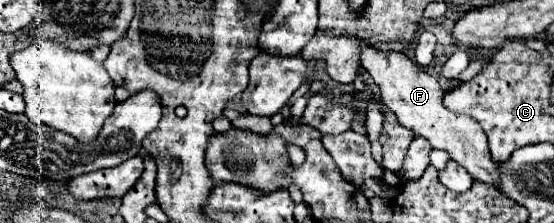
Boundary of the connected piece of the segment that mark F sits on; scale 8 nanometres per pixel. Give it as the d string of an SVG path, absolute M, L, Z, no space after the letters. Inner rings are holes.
M371 44L361 46L361 66L371 74L381 90L381 100L395 112L401 126L413 130L417 136L431 136L431 146L445 150L451 158L463 166L475 180L497 184L497 162L491 160L487 148L487 136L481 126L463 114L455 114L443 106L443 90L437 78L423 72L411 58L401 52L379 52Z

